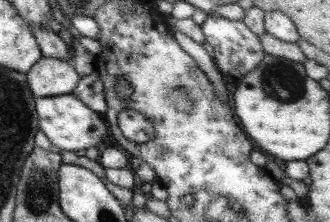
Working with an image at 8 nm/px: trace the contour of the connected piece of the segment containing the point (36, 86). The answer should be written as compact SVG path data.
M44 56L25 75L35 99L70 94L81 79L68 60Z

